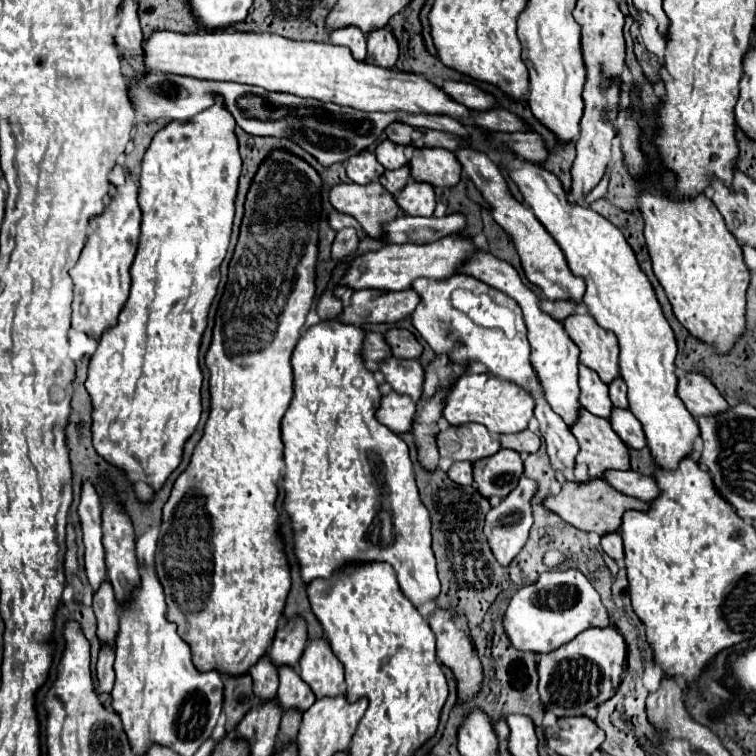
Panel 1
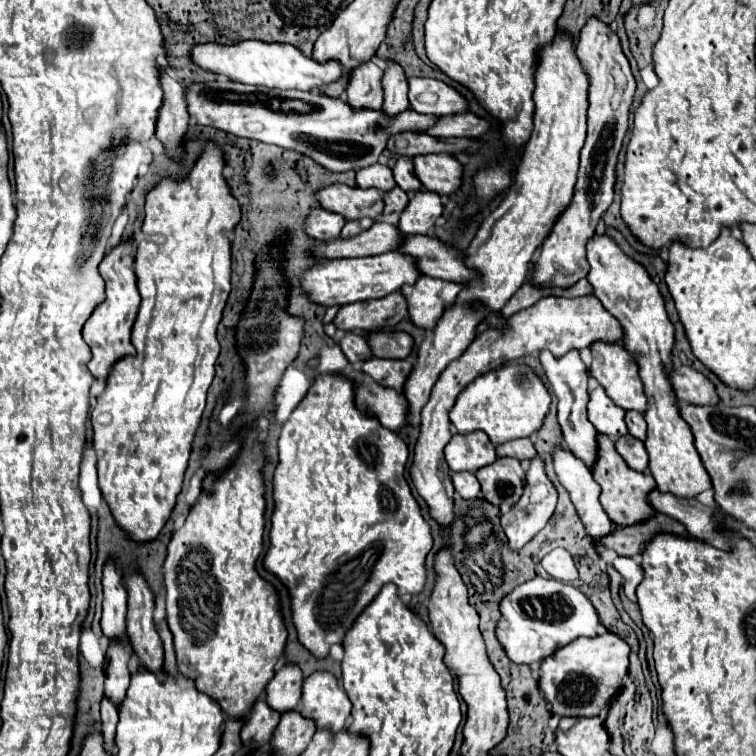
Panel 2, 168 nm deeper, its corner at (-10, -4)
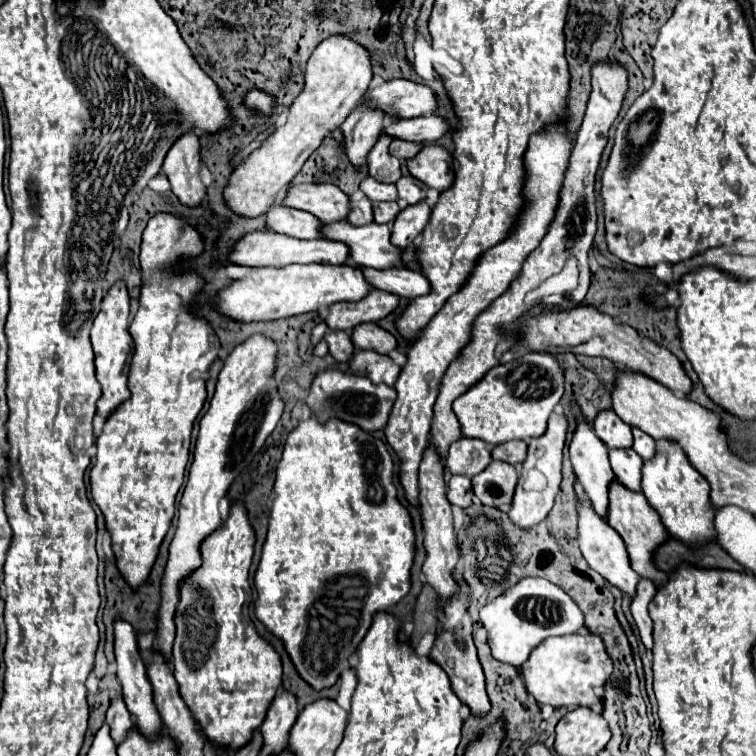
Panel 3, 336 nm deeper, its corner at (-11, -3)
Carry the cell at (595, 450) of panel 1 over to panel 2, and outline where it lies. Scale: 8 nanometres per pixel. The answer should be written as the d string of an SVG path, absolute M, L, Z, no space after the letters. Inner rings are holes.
M599 435L599 455L597 455L597 463L595 463L595 469L593 469L593 479L601 485L601 505L607 511L609 519L617 527L637 525L637 523L643 523L643 521L647 521L655 515L655 509L651 507L651 503L647 499L647 495L655 489L655 481L651 481L649 473L631 471L619 459L619 453L615 451L613 441L603 439L603 435Z

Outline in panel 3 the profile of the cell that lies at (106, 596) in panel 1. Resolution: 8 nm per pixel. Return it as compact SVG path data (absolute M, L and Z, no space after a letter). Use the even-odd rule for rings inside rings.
M116 698L110 700L108 712L106 712L106 722L110 724L110 734L114 738L114 742L122 742L124 734L128 728L132 728L132 714L128 714L128 708L124 706L124 698Z

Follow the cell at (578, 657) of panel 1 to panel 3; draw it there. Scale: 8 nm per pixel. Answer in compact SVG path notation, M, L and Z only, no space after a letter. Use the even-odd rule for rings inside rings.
M570 634L558 638L546 638L536 650L532 650L530 658L522 666L522 678L526 690L540 702L550 704L554 708L566 706L592 706L600 702L600 690L614 670L614 662L604 646L604 642L596 634Z

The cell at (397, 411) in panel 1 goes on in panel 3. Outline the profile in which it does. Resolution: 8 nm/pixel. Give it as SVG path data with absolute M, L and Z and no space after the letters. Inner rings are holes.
M340 370L318 372L312 382L310 394L306 398L310 410L318 416L320 422L326 422L328 418L340 418L362 426L362 430L366 432L386 428L394 400L396 400L396 390L392 386L372 384L368 378L356 376L352 372L340 372Z

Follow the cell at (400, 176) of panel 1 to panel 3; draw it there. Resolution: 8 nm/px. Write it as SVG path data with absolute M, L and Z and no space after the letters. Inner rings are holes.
M378 202L374 204L374 222L378 224L386 224L390 220L394 220L400 212L398 202Z

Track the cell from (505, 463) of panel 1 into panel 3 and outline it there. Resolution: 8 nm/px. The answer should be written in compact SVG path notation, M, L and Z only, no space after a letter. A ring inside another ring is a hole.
M492 460L486 470L472 478L472 488L482 504L500 508L512 502L516 480L518 472L512 464Z

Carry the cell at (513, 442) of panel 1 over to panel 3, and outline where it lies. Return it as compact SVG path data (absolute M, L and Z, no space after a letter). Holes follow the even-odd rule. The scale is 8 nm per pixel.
M512 440L512 442L506 442L506 444L494 446L492 458L494 460L504 460L508 464L524 462L524 458L526 458L526 442L524 440Z

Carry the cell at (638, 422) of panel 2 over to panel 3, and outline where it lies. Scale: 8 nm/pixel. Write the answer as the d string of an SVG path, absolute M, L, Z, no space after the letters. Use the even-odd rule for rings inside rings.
M632 428L632 434L634 434L634 444L632 444L632 448L634 448L644 460L652 458L652 456L654 456L654 438L648 438L648 434L644 434L642 430L636 430L636 428Z

